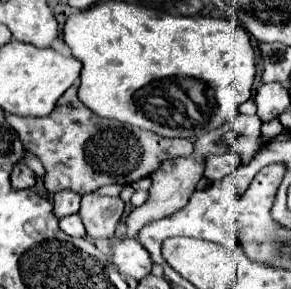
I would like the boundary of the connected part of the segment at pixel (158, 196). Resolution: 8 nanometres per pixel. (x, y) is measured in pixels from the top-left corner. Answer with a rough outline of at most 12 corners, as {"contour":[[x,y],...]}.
{"contour":[[203,160],[161,164],[147,204],[127,218],[125,238],[187,204],[203,178]]}

